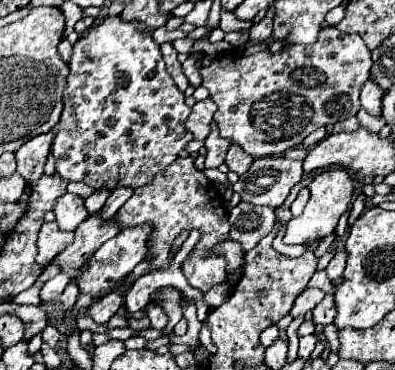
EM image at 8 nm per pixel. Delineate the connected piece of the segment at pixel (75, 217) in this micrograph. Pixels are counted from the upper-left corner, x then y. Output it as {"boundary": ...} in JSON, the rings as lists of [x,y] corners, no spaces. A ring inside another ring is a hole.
{"boundary":[[[67,192],[57,200],[55,216],[57,216],[57,224],[61,230],[75,230],[75,226],[79,226],[89,216],[89,212],[81,196]]]}

